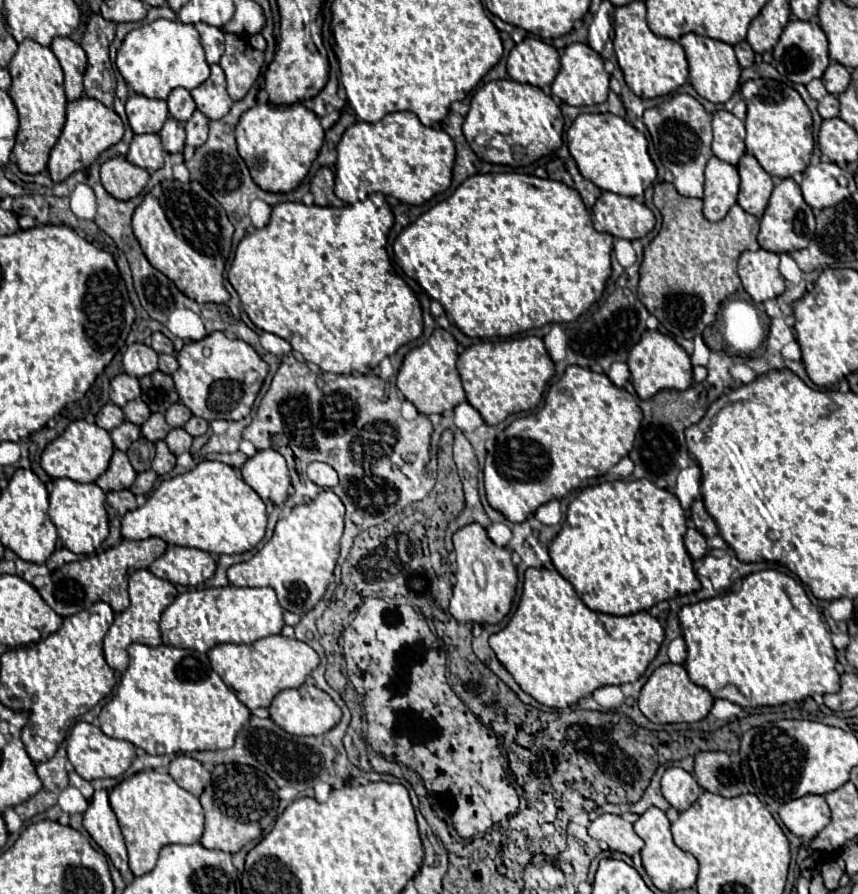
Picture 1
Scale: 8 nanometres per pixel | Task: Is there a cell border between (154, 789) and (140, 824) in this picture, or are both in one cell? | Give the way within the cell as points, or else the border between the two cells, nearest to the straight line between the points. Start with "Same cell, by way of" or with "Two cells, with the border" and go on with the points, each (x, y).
Same cell, by way of (139, 803)

